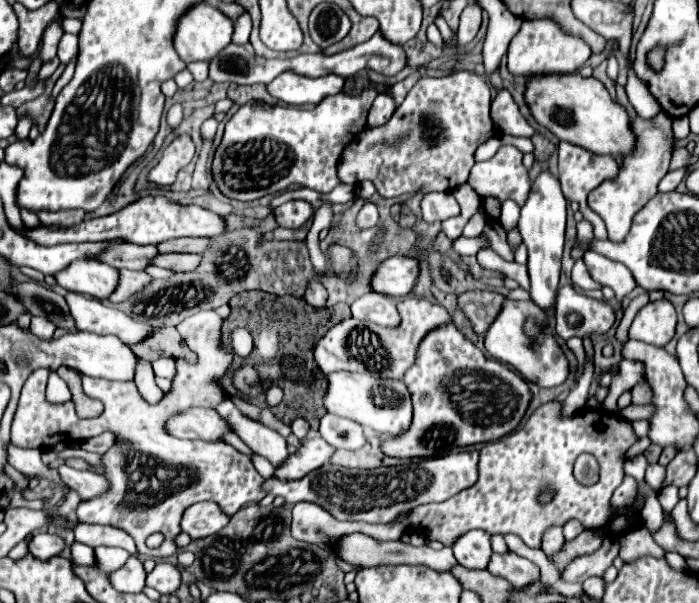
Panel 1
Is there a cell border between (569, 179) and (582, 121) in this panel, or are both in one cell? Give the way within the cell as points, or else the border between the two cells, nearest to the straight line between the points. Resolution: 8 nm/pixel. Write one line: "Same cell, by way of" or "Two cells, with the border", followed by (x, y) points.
Two cells, with the border (561, 141), (566, 141), (570, 144), (575, 144), (577, 147), (585, 148), (585, 151), (593, 152), (593, 155), (608, 155), (618, 159)

